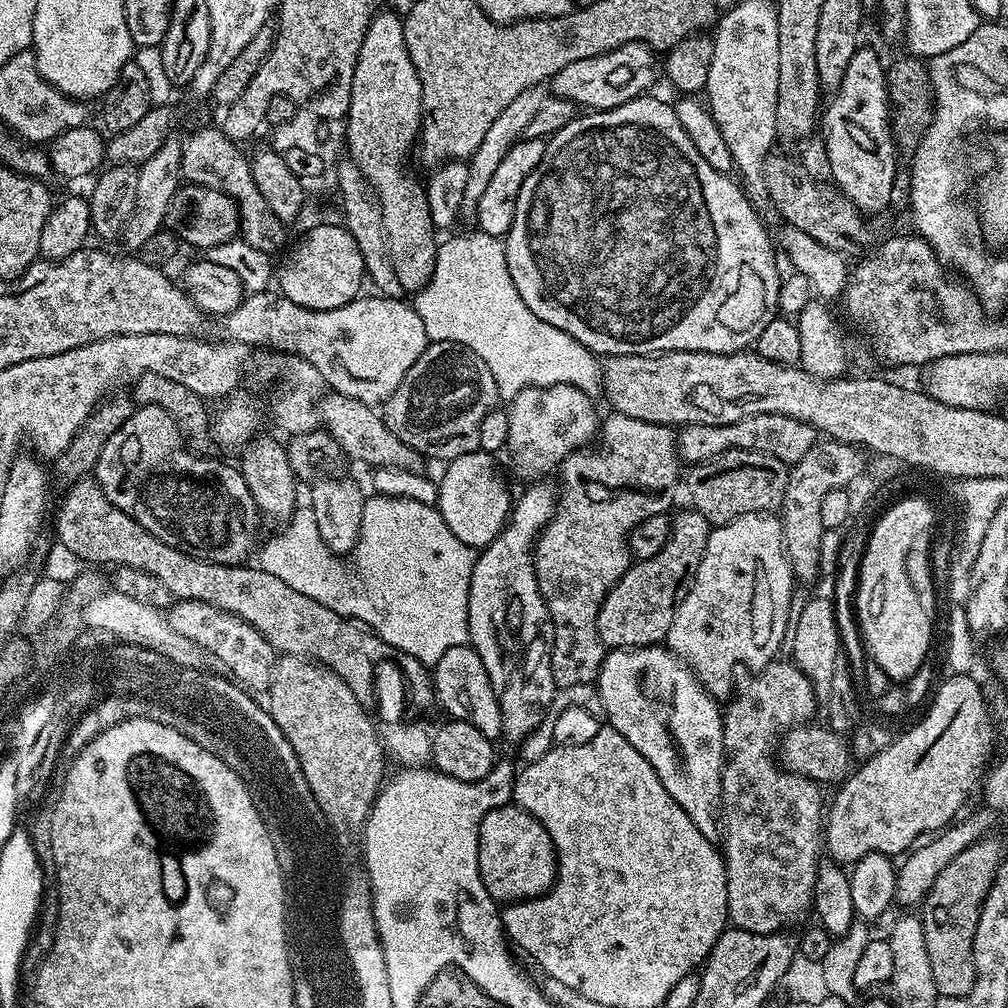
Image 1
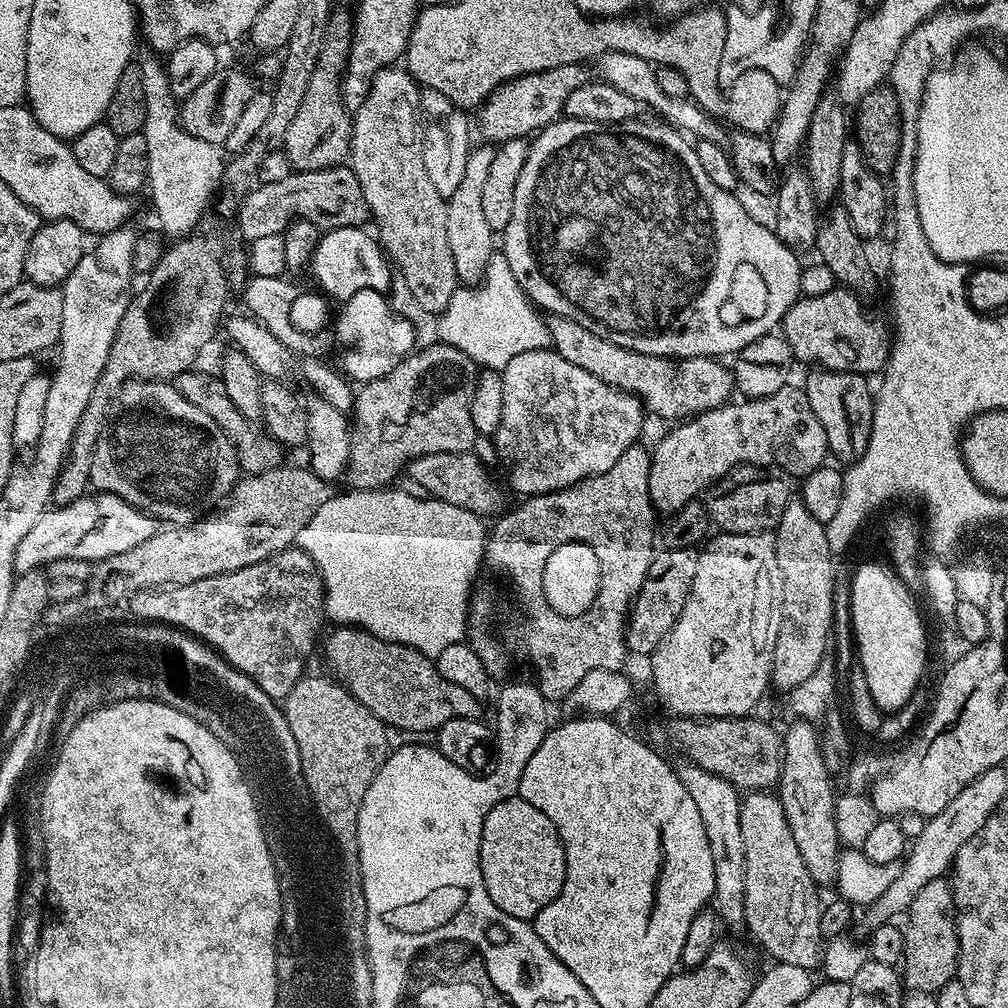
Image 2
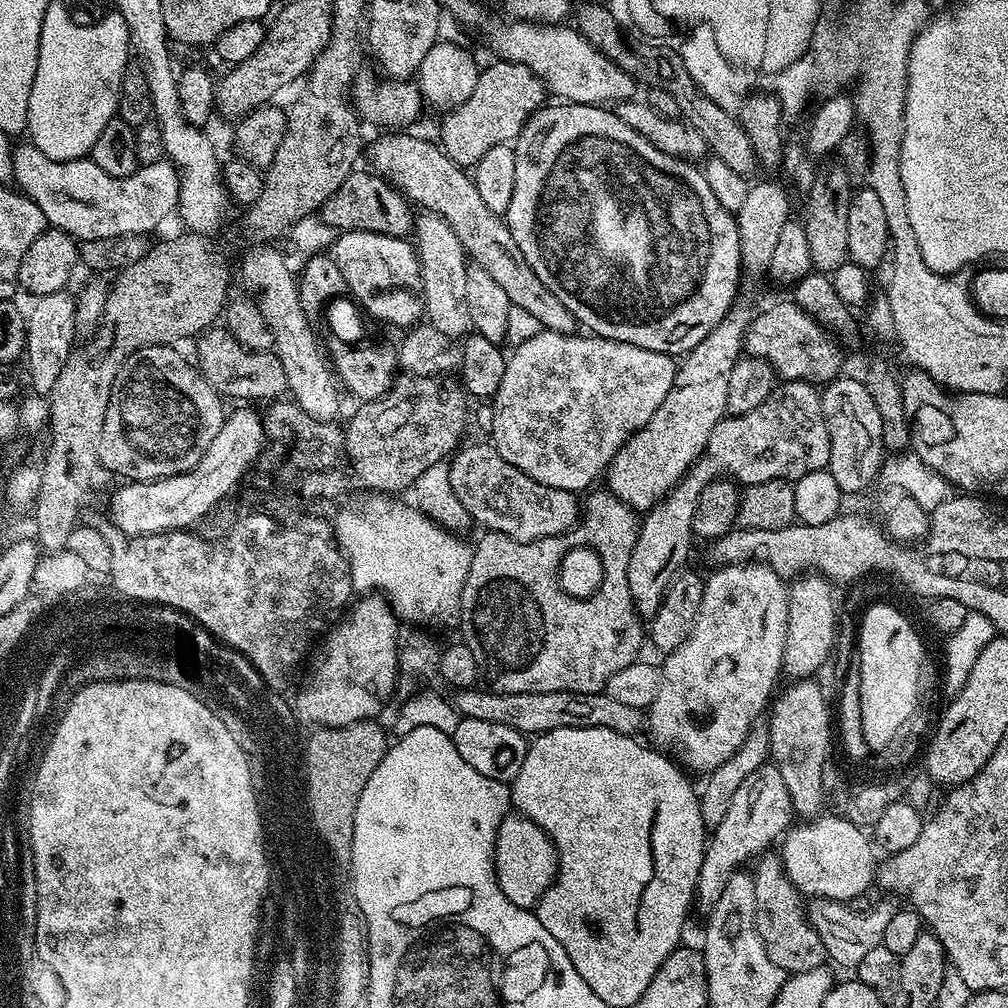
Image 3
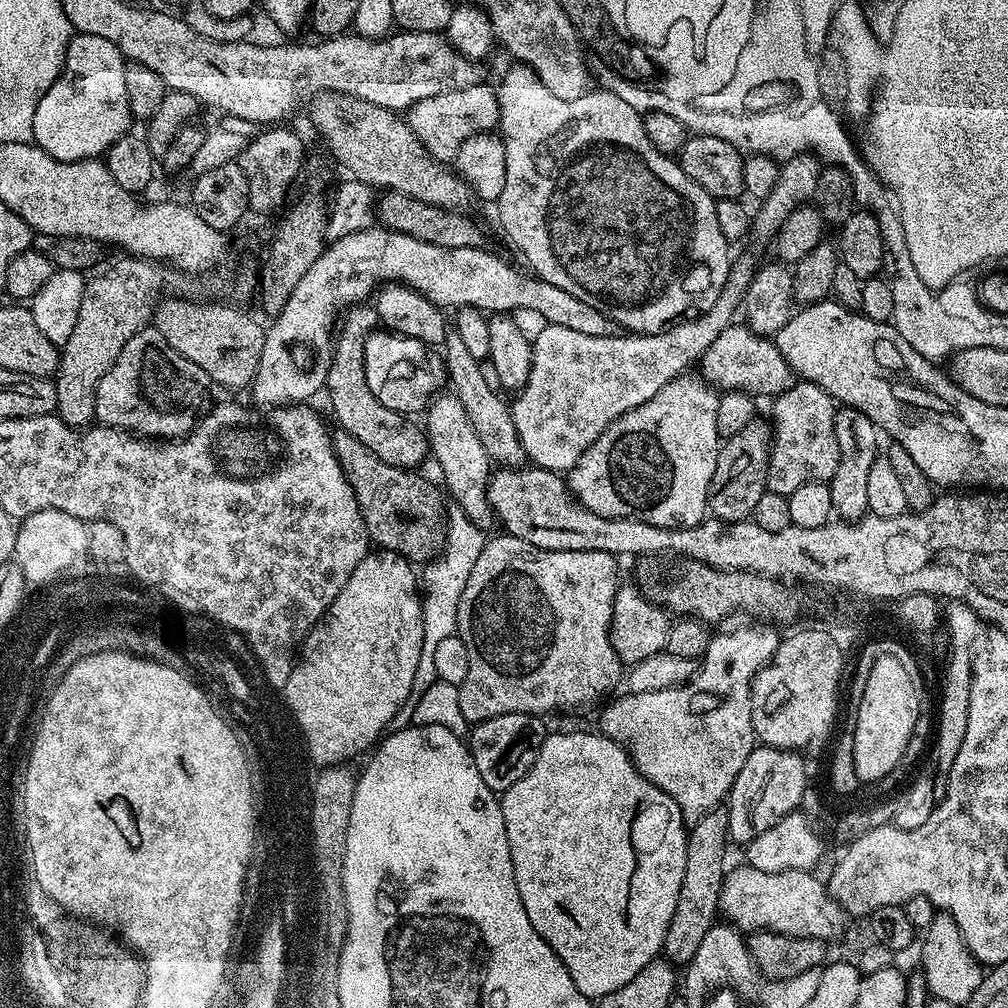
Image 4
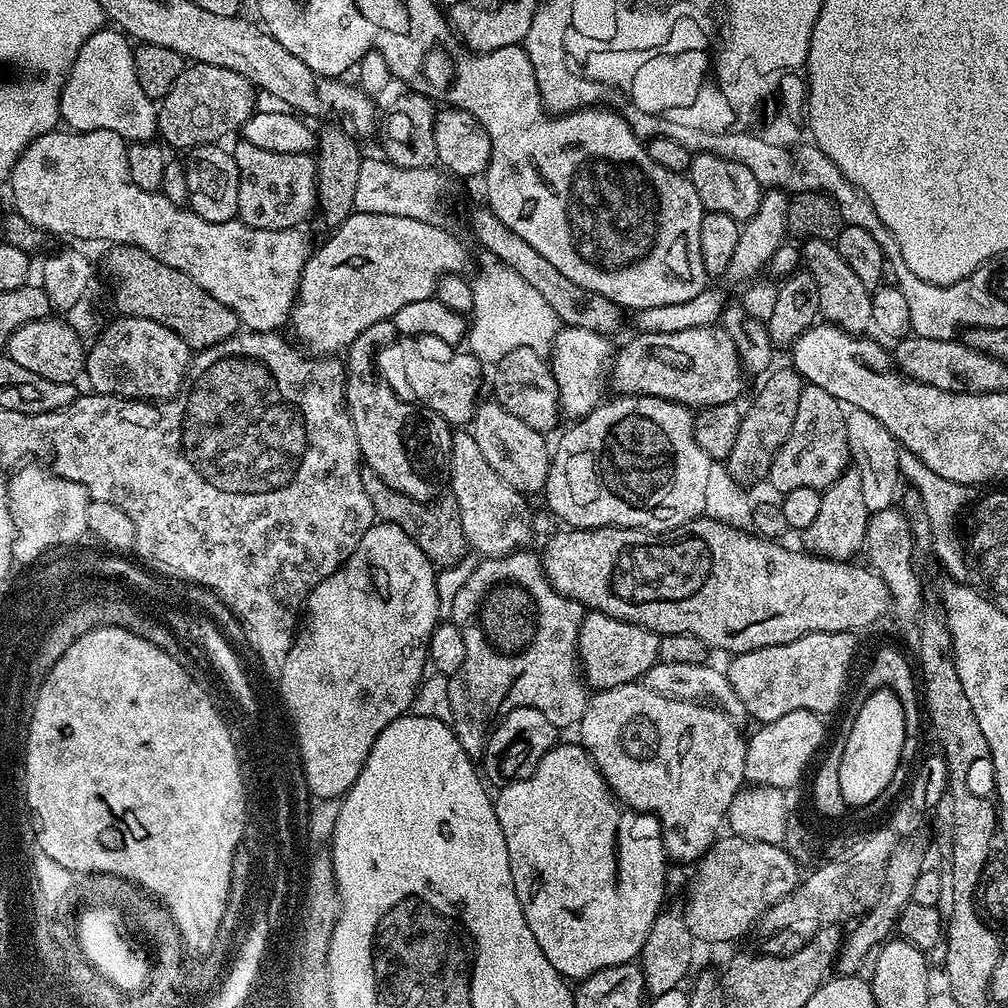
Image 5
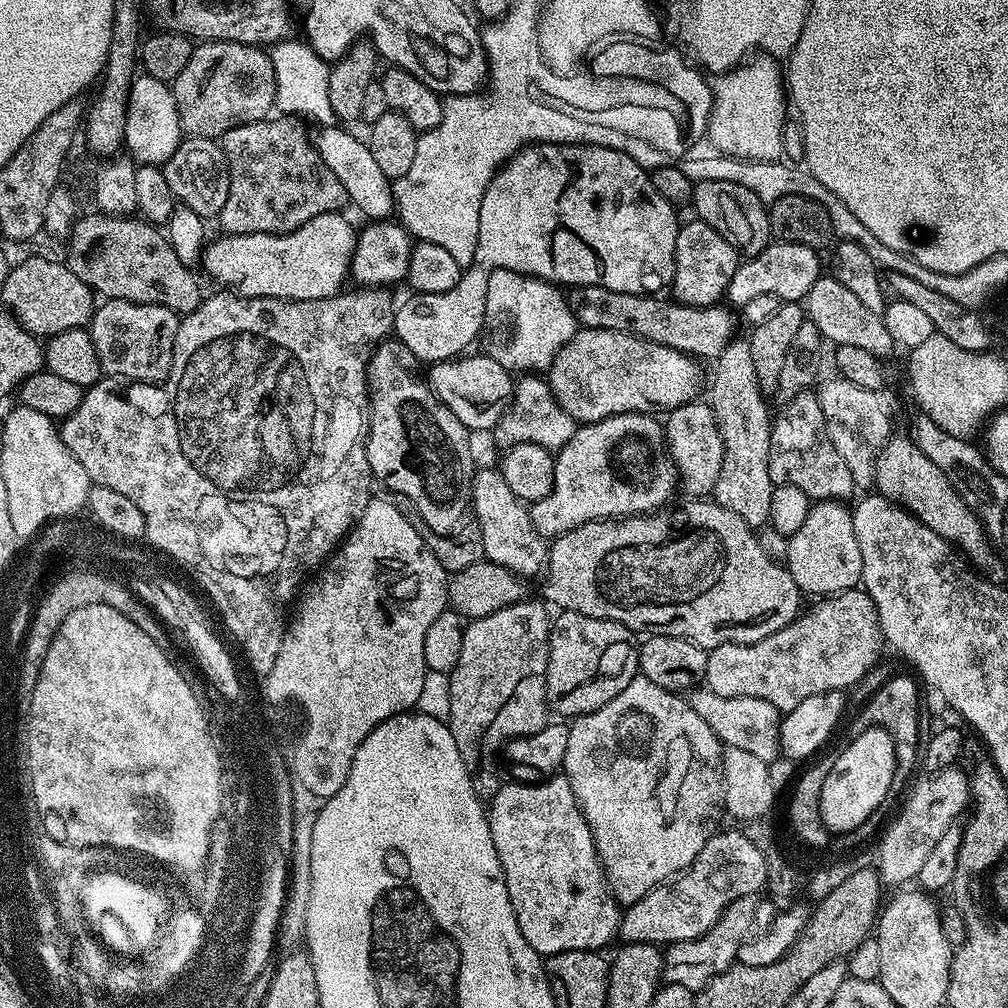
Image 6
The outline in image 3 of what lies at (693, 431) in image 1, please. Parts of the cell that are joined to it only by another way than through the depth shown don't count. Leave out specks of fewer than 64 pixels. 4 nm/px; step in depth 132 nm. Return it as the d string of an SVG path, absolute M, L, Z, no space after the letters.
M790 380L773 388L766 402L750 410L750 414L725 415L714 426L703 454L692 464L692 469L660 503L643 513L639 521L636 545L626 570L632 605L636 611L641 617L651 618L664 601L664 593L670 583L664 572L675 573L685 567L688 540L684 537L684 528L686 532L691 525L700 491L711 480L731 478L744 486L771 480L795 482L811 472L825 471L829 458L830 434L820 405L820 392L802 380Z

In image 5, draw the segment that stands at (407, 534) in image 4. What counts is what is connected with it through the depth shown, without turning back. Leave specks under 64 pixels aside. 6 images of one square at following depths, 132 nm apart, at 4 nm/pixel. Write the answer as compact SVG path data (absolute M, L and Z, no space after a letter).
M361 467L362 490L366 490L366 498L370 498L370 506L373 513L385 524L397 524L426 554L426 558L437 569L443 570L454 567L469 555L468 539L466 534L462 534L462 522L460 521L460 511L455 500L451 498L440 498L435 502L425 502L415 500L405 494L394 490L374 470L370 467Z

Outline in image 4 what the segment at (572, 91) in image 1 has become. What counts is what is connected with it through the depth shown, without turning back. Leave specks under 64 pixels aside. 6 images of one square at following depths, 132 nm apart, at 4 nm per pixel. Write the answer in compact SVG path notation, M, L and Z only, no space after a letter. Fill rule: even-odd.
M491 83L466 86L462 90L446 90L442 94L434 94L430 98L422 98L412 105L406 119L416 131L416 136L426 146L435 160L452 162L456 159L456 152L466 138L475 132L491 132L499 125L500 107L496 97L496 88ZM456 112L460 121L456 121Z

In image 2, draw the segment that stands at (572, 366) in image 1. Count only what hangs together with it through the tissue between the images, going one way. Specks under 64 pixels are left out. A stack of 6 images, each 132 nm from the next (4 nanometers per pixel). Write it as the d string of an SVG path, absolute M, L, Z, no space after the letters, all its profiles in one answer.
M500 250L493 251L484 279L478 286L457 287L456 293L450 298L450 306L439 317L439 321L440 340L462 350L462 354L466 354L484 370L502 370L510 362L510 358L518 358L518 354L539 348L548 348L550 344L545 317L520 288L520 283L514 278L503 251Z

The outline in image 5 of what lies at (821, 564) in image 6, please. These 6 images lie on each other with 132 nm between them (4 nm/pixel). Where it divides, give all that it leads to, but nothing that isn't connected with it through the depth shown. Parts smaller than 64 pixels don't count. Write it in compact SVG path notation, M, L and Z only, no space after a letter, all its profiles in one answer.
M849 467L840 477L820 493L822 498L822 510L818 510L814 522L803 529L803 547L811 555L824 556L827 560L846 560L861 555L866 530L868 529L868 517L870 515L866 502L862 502L862 478L858 478L858 470Z

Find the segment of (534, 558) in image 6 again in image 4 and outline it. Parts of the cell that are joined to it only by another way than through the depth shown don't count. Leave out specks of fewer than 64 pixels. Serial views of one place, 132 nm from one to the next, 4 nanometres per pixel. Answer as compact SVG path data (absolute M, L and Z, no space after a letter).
M454 394L448 396L433 395L426 405L426 415L422 420L428 437L431 459L441 460L440 468L444 471L444 482L452 494L453 501L468 515L476 525L487 526L493 523L492 507L488 501L488 478L490 461L482 442L478 442L478 434L474 434L474 426L470 426L470 418L462 402Z

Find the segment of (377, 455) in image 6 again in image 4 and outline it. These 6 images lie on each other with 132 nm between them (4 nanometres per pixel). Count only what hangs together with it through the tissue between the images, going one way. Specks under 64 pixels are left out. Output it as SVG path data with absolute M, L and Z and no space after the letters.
M352 306L344 314L344 321L341 324L339 321L338 331L334 336L334 347L330 352L326 381L327 392L329 391L328 400L332 403L332 412L336 415L337 422L340 423L337 425L354 438L358 438L358 442L362 442L362 446L374 450L374 454L378 454L378 458L382 458L382 462L390 462L399 468L415 469L420 466L416 464L422 463L424 456L426 460L430 452L425 429L419 423L416 423L417 425L407 424L404 421L407 419L401 413L382 406L382 402L378 402L378 398L374 398L374 394L370 394L370 390L366 386L366 378L364 377L364 337L381 323L380 315L372 306Z

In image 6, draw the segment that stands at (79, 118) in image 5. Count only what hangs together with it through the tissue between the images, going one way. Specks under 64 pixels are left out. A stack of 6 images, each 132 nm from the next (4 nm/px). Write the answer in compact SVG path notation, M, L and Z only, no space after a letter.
M140 74L132 81L128 95L128 113L124 144L129 148L131 159L144 166L163 166L178 150L182 139L182 129L172 89L167 83L147 74Z

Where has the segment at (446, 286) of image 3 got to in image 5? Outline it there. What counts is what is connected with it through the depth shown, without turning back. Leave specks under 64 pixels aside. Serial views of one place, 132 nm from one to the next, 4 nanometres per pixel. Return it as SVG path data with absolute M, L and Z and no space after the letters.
M495 399L486 400L477 403L476 413L470 421L470 431L474 442L478 442L478 450L482 450L486 462L490 462L494 474L498 474L506 486L525 494L543 493L550 463L550 444L544 441L547 440L545 433L526 426L526 422L510 414L510 410L496 403Z

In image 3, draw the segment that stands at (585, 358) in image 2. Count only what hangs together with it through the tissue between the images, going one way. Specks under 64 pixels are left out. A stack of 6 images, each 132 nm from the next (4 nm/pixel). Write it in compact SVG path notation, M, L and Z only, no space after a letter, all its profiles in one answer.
M396 130L391 134L380 134L370 145L372 152L371 171L384 177L393 188L404 193L413 205L425 208L425 213L441 216L442 219L458 234L458 242L462 242L467 259L476 264L498 286L502 286L506 298L510 298L513 308L526 310L530 318L540 324L541 329L550 332L561 332L567 336L577 331L578 322L554 298L554 294L530 270L530 262L522 258L522 250L518 250L518 242L510 234L507 223L487 209L482 197L478 194L478 186L474 186L471 175L459 168L444 153L439 143L423 140L420 136L407 136L407 131Z

